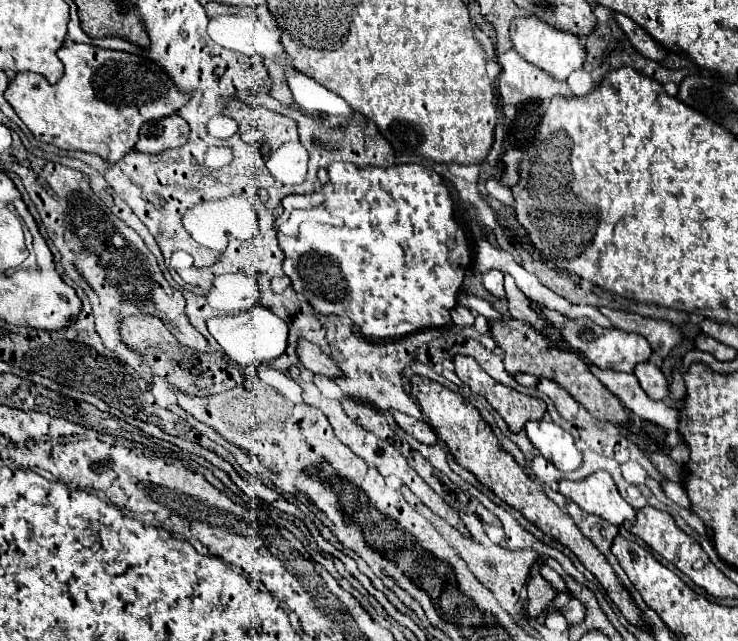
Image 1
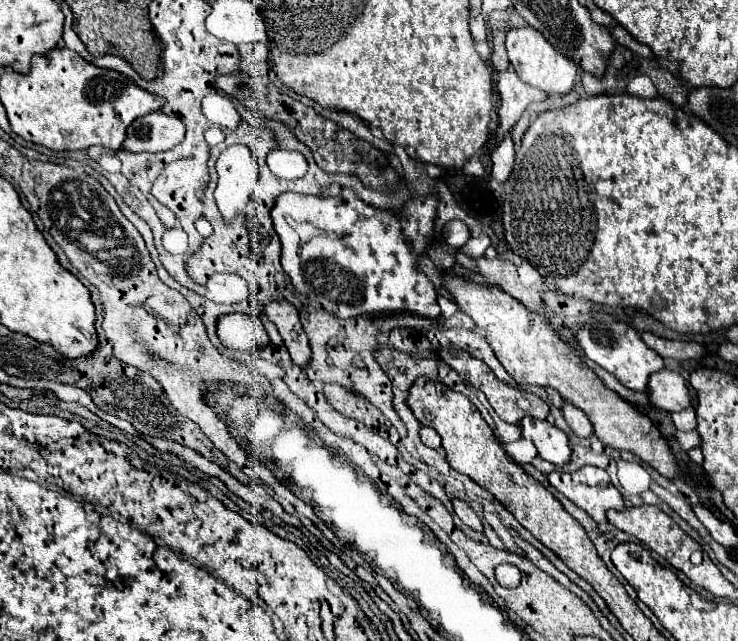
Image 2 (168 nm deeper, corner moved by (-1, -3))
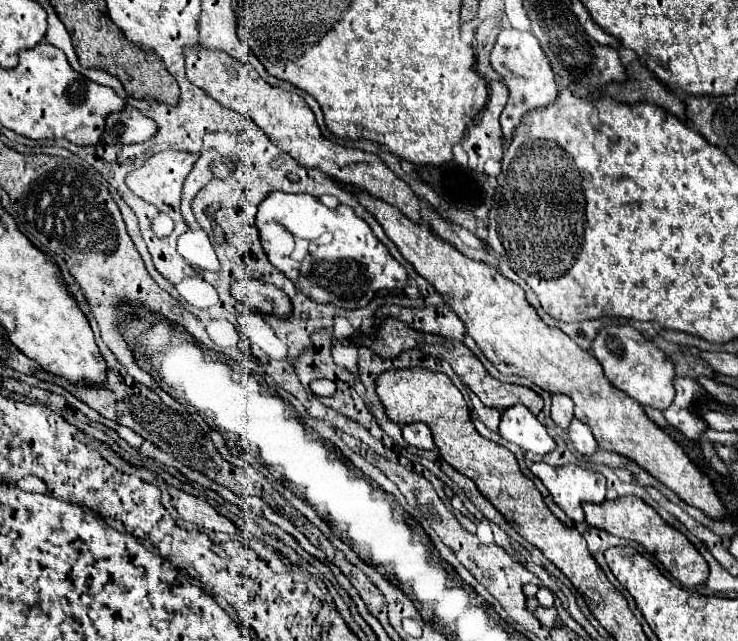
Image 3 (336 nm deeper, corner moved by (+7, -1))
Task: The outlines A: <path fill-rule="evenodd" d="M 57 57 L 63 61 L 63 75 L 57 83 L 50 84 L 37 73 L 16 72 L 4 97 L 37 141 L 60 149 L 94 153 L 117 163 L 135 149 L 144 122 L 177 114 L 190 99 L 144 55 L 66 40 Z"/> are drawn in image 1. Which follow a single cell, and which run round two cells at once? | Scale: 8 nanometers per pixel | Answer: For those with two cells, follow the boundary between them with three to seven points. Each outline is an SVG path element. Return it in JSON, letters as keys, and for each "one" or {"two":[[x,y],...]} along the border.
{"A":"one"}

